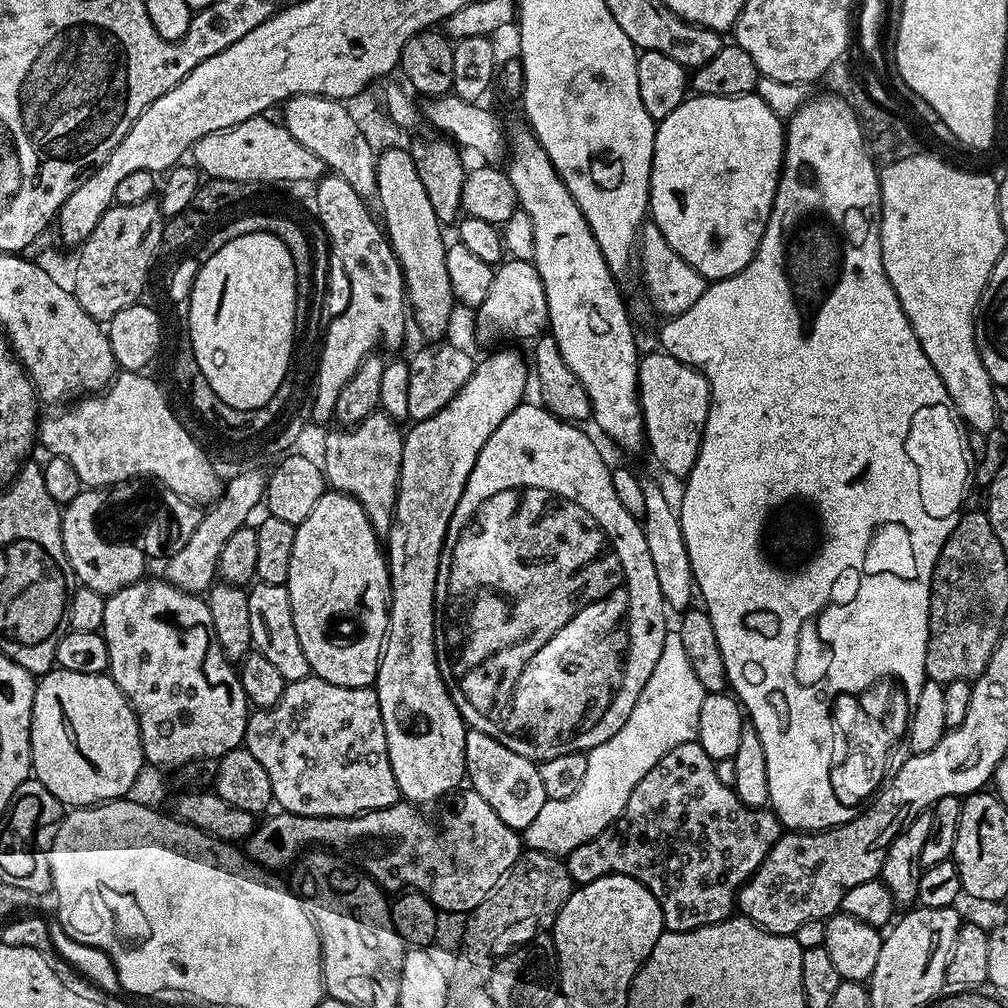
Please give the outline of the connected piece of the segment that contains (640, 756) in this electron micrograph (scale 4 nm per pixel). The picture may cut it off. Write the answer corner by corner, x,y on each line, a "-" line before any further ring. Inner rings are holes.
669,630
662,642
662,655
654,665
654,674
642,686
642,694
638,694
638,702
634,702
634,710
630,710
630,718
626,718
626,726
614,734
602,746
589,748
586,753
586,775
583,776
578,790
561,800
548,800
538,810
538,815
530,826
522,830
522,840
533,852
545,852
551,856
567,858
571,852
578,850
586,842
598,838
598,834
609,831
615,825
616,820
626,810
626,802
630,802
630,794
674,746
690,744
696,740
698,734
698,714
702,710
702,702
705,698
705,690
701,682
698,682
690,661
686,658
685,647
676,630

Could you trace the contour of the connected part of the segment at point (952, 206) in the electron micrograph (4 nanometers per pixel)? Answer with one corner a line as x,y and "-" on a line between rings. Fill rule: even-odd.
917,154
910,158
902,158
902,162
885,164
879,169
880,174
880,245
882,246
882,266
894,294
898,294
898,302
902,302
902,310
914,330
914,334
919,338
922,350
926,358
938,370
938,378
946,386
946,394
952,401
952,407
959,419
965,425
968,424
979,434
987,434
996,428
996,407
994,406
994,394
997,385
992,383
990,374
980,357
980,351
976,345
976,314
980,306
980,299
984,293
984,288
988,284
990,274
998,262
998,258
1006,251
1006,234
1002,230
1000,221
1000,197
998,195
998,184
995,179
983,176
980,172
963,172
960,168
951,168
944,160
939,160
936,156
924,156

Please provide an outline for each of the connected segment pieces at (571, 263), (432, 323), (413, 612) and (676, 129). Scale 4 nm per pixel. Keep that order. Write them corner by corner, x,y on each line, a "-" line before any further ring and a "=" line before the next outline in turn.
521,126
516,133
511,133
510,147
506,152
506,171
510,178
510,186
514,186
514,194
519,211
530,214
530,222
534,226
534,258
532,263
536,265
538,274
542,278
542,286
546,286
546,310
548,311
548,328
550,334
554,338
554,342
558,342
558,350
562,350
562,359
566,361
566,366
570,366
570,370
574,370
574,378
578,378
578,382
582,382
582,386
586,386
586,394
592,403
591,419
596,420
596,424
617,444
620,448
625,448
628,452
636,452
639,448
643,449
646,444
644,434
644,419
640,413
640,387
638,386
638,370
640,369
640,356
636,352
636,336
632,333
632,320
628,317
628,312
624,309
624,296
620,293
620,288
616,285
613,269
606,266
606,258
602,254
602,250
598,246
598,242
594,238
594,234
590,230
590,226
586,222
586,218
582,214
582,210
578,206
578,202
574,202
574,198
570,194
570,190
566,190
566,186
562,182
562,178
554,170
554,166
550,162
550,158
546,154
546,150
542,150
542,146
536,140
536,135
527,127
=
408,148
383,149
376,157
376,172
376,196
380,200
382,228
392,246
392,252
400,262
411,319
415,327
416,324
420,327
425,341
439,341
443,337
440,335
447,330
448,323
452,320
452,304
454,305
450,274
446,274
445,229
438,218
434,218
430,198
418,178
418,170
414,167
414,158
=
492,352
484,361
477,363
470,374
469,380
460,390
452,401
444,408
438,410
432,417
425,420
417,420
411,426
412,429
407,429
404,445
402,446
402,470
400,471
400,485
398,486
398,494
396,495
396,519
390,526
386,537
386,555
388,557
388,577
392,579
390,589
390,607
388,609
388,634
384,641
384,653
380,655
380,669
376,675
376,697
378,698
378,706
382,710
382,726
386,730
386,746
388,747
388,757
390,758
390,766
394,770
394,778
398,782
398,790
401,797
405,801
411,802
417,806
425,806
424,804
432,804
435,800
440,800
444,795
455,793
461,787
462,781
465,779
466,773
464,770
464,747
466,746
466,720
465,717
454,706
452,695
448,693
448,687
444,684
444,679
440,673
440,667
436,661
436,646
435,646
435,624
436,624
436,608
435,608
435,583
438,582
438,562
442,554
444,539
448,533
450,526
450,518
454,514
454,510
458,506
458,498
462,498
462,490
466,490
466,482
470,478
470,470
474,470
474,466
478,462
478,454
482,454
482,446
486,446
486,438
490,438
490,434
494,434
494,430
498,430
498,426
502,426
506,414
510,414
520,404
525,403
526,396
524,391
528,388
528,380
530,384
530,364
527,359
524,360
516,352
=
695,94
689,95
678,106
678,110
670,110
668,119
661,120
656,126
656,137
654,138
654,154
652,155
652,173
650,174
650,186
648,187
648,207
650,209
651,223
656,225
658,230
662,230
662,238
666,238
666,242
670,242
670,250
674,250
679,254
688,265
694,270
698,270
705,278
705,281
711,282
714,280
725,280
739,272
752,261
755,256
758,246
762,242
762,234
766,230
766,222
770,218
770,210
774,206
774,198
778,190
778,182
780,181
780,169
784,167
784,138
786,135
786,124
781,117
774,114
774,110
770,110
770,106
766,106
766,102
762,102
762,98
755,94
751,96
731,96
730,98
722,98
721,96
698,96

